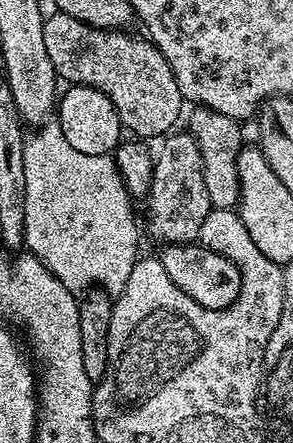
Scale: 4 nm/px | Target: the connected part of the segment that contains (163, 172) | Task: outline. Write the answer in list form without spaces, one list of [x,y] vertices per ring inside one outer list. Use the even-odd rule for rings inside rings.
[[[170,133],[161,140],[162,148],[154,155],[154,172],[150,189],[145,196],[146,211],[150,214],[150,235],[159,239],[159,244],[189,243],[193,244],[198,239],[200,225],[204,225],[204,217],[212,209],[208,201],[208,189],[204,189],[204,171],[202,169],[202,158],[196,141],[189,133]]]

